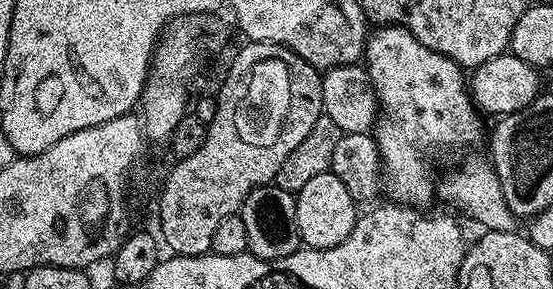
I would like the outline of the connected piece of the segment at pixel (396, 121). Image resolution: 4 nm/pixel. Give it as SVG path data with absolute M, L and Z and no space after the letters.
M380 26L378 29L370 32L369 38L365 44L365 68L368 77L371 78L372 87L375 90L378 99L378 116L373 126L373 138L377 149L379 150L379 162L381 164L381 175L385 180L385 191L388 191L390 198L394 202L404 204L409 207L426 208L427 202L431 198L435 199L437 195L437 179L431 176L431 151L451 151L454 147L471 147L474 143L484 142L485 131L483 135L483 119L475 100L471 98L469 90L469 79L465 74L464 68L454 63L449 57L445 57L441 53L437 53L433 49L429 49L425 45L421 45L421 41L417 41L417 37L413 37L413 33L409 33L406 27L389 27Z

